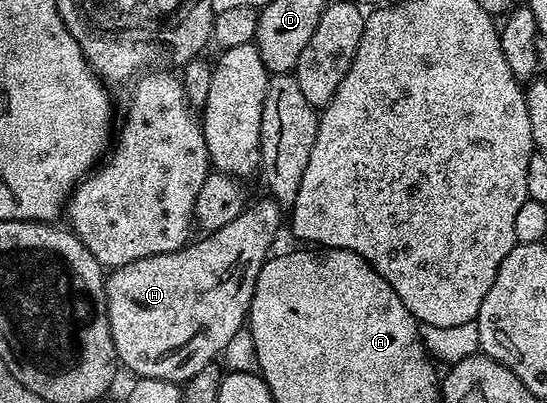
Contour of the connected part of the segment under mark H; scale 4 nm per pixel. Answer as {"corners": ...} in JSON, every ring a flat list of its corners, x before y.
{"corners":[[263,197,259,203,251,202,236,221,203,234,203,239,195,238,172,253,144,257,113,268,106,275,106,304,119,364,127,367,134,377,163,379,179,385,200,373,200,369,211,366,247,322,256,277,271,254,270,246,281,227,284,227,283,208,273,199]]}

